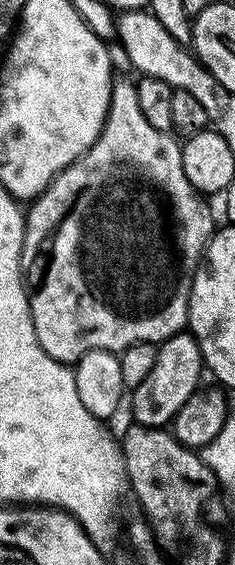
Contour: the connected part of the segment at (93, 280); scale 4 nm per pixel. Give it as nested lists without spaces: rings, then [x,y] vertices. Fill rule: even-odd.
[[[117,79],[112,86],[112,100],[108,104],[108,113],[104,119],[104,129],[100,137],[79,156],[70,167],[64,168],[50,182],[50,186],[44,193],[31,201],[26,212],[24,225],[24,255],[23,259],[36,260],[37,272],[27,273],[26,280],[30,285],[28,292],[28,305],[32,311],[34,322],[34,334],[38,334],[38,342],[50,358],[69,366],[75,365],[90,350],[106,350],[117,354],[124,349],[134,346],[138,342],[159,345],[161,340],[170,338],[175,332],[185,331],[188,322],[188,303],[190,302],[190,290],[192,279],[196,273],[196,267],[204,259],[204,249],[212,239],[214,223],[212,224],[212,212],[208,209],[207,199],[202,198],[201,193],[186,178],[186,170],[182,170],[182,144],[172,132],[154,130],[149,120],[142,114],[138,106],[138,90],[130,79]]]

